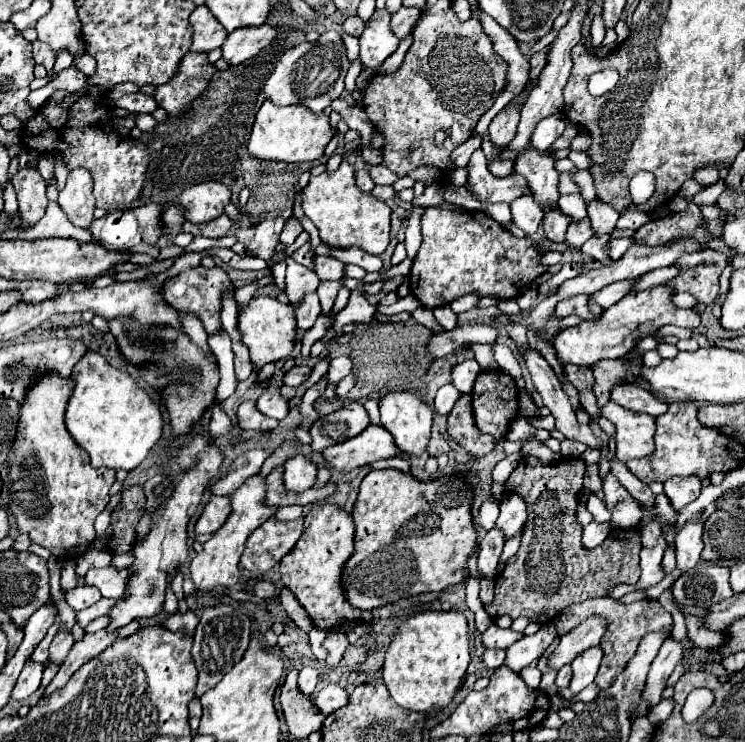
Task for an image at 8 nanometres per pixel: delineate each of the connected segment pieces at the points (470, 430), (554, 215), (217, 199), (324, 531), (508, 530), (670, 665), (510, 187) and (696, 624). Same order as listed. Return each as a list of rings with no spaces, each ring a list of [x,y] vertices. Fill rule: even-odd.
[[[463,394],[455,404],[455,408],[451,410],[447,420],[447,430],[453,440],[457,440],[465,450],[469,450],[473,460],[490,453],[495,447],[493,436],[483,434],[475,428],[469,394]]]
[[[557,208],[557,210],[543,210],[543,222],[545,222],[545,236],[551,242],[563,242],[565,230],[573,220]]]
[[[201,182],[197,186],[191,186],[181,196],[177,196],[177,204],[185,210],[185,218],[203,224],[219,214],[223,214],[227,202],[231,200],[231,192],[221,182]]]
[[[313,504],[305,516],[305,530],[295,544],[295,548],[281,560],[281,580],[283,584],[295,594],[299,604],[307,610],[315,628],[321,630],[335,630],[341,626],[343,620],[347,622],[363,622],[369,626],[373,622],[371,610],[359,610],[349,604],[345,598],[345,590],[341,586],[341,576],[345,562],[353,554],[353,518],[345,510],[337,508],[335,504]]]
[[[507,494],[501,498],[501,514],[497,518],[497,526],[505,532],[507,538],[521,532],[527,517],[526,502],[519,494]]]
[[[669,636],[663,642],[663,646],[659,648],[659,654],[655,656],[651,670],[647,674],[647,686],[645,686],[645,700],[651,706],[655,706],[661,700],[665,682],[671,676],[671,672],[675,670],[677,662],[683,658],[683,650],[685,650],[685,646],[681,642],[677,642],[673,636]]]
[[[475,150],[469,160],[469,184],[473,194],[481,202],[513,202],[521,194],[531,194],[525,178],[513,174],[509,178],[497,178],[487,168],[483,150]]]
[[[683,614],[685,622],[687,622],[687,636],[693,644],[711,650],[711,648],[721,648],[725,642],[725,634],[721,632],[713,632],[707,626],[701,626],[701,620],[697,616],[691,614]]]

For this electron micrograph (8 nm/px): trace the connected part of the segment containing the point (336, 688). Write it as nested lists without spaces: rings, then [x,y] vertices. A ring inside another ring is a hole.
[[[329,684],[317,692],[313,702],[327,716],[327,714],[339,710],[347,702],[347,692],[339,684]]]

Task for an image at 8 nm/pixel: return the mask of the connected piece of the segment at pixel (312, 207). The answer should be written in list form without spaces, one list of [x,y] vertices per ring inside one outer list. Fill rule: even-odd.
[[[343,160],[335,172],[311,176],[309,184],[303,188],[301,206],[305,216],[317,226],[321,240],[329,246],[359,246],[365,252],[379,256],[389,244],[391,208],[373,194],[365,194],[355,186],[355,174],[347,160]]]

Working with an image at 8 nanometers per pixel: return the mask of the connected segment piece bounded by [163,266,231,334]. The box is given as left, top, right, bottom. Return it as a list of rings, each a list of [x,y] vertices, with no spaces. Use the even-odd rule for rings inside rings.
[[[197,266],[197,268],[189,268],[181,274],[177,274],[175,278],[169,278],[163,286],[163,294],[165,294],[165,300],[181,310],[181,312],[193,312],[201,318],[207,334],[215,334],[219,328],[221,328],[221,292],[231,284],[229,276],[225,270],[221,270],[219,266],[213,266],[213,268],[203,268],[203,266]]]

